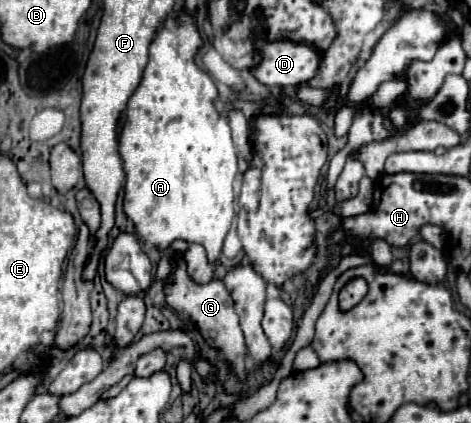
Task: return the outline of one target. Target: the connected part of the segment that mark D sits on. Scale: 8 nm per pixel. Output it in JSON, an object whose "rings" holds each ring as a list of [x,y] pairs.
{"rings":[[[263,33],[257,37],[257,47],[261,49],[263,61],[253,69],[253,75],[263,85],[301,85],[315,77],[319,55],[313,47],[291,41],[267,43]]]}

